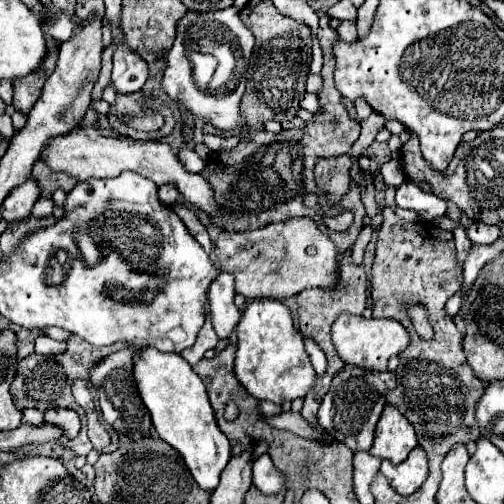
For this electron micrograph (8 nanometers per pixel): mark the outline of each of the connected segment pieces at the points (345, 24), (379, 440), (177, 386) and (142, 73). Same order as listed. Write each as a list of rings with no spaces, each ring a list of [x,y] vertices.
[[[340,20],[340,26],[336,28],[338,36],[342,40],[356,40],[358,34],[356,34],[356,22],[354,20]]]
[[[388,404],[376,426],[370,454],[388,458],[392,464],[400,464],[416,446],[418,438],[414,426],[400,414],[400,410],[396,410],[396,406]]]
[[[156,348],[140,350],[134,360],[134,378],[158,436],[184,458],[190,474],[202,490],[216,490],[220,474],[232,458],[232,446],[216,424],[204,382],[180,354],[166,354]]]
[[[120,46],[114,52],[114,70],[112,70],[112,86],[116,94],[132,94],[142,90],[148,78],[148,64],[130,48]]]

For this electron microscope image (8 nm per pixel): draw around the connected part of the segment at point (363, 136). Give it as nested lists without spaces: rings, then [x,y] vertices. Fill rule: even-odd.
[[[372,112],[364,122],[360,122],[362,124],[362,132],[360,132],[360,138],[358,138],[358,142],[352,146],[352,150],[350,150],[350,160],[352,162],[358,162],[360,160],[360,156],[362,156],[362,152],[374,142],[374,138],[376,138],[376,134],[384,128],[384,118],[380,116],[380,114],[376,114],[376,112]]]

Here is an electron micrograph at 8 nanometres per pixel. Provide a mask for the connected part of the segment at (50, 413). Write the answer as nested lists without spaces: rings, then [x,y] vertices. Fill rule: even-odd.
[[[46,410],[44,422],[48,422],[50,426],[60,426],[60,430],[64,430],[62,442],[74,440],[80,432],[80,418],[74,410]]]

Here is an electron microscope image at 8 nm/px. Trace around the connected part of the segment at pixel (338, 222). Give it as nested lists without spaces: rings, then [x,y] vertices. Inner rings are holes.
[[[340,210],[338,214],[332,214],[332,216],[328,216],[328,222],[326,222],[326,226],[330,228],[330,230],[346,230],[350,224],[353,222],[353,214],[349,210]]]

